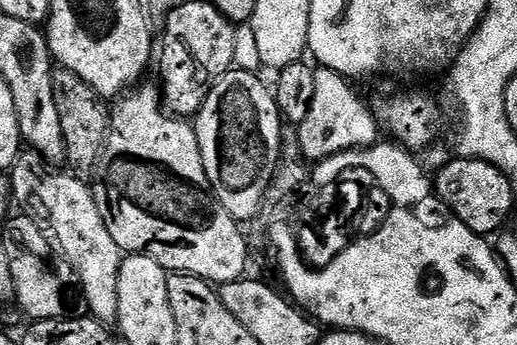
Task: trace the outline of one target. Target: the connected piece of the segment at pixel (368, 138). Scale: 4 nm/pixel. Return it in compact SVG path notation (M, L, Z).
M321 68L315 69L315 92L312 97L311 107L308 108L308 114L304 120L297 123L296 137L300 148L302 149L302 156L310 164L321 164L325 158L336 157L337 154L343 154L349 150L357 150L373 146L379 141L378 133L380 134L380 127L373 109L366 107L366 102L353 90L351 79L345 78L343 74L338 74L334 70L323 70Z

